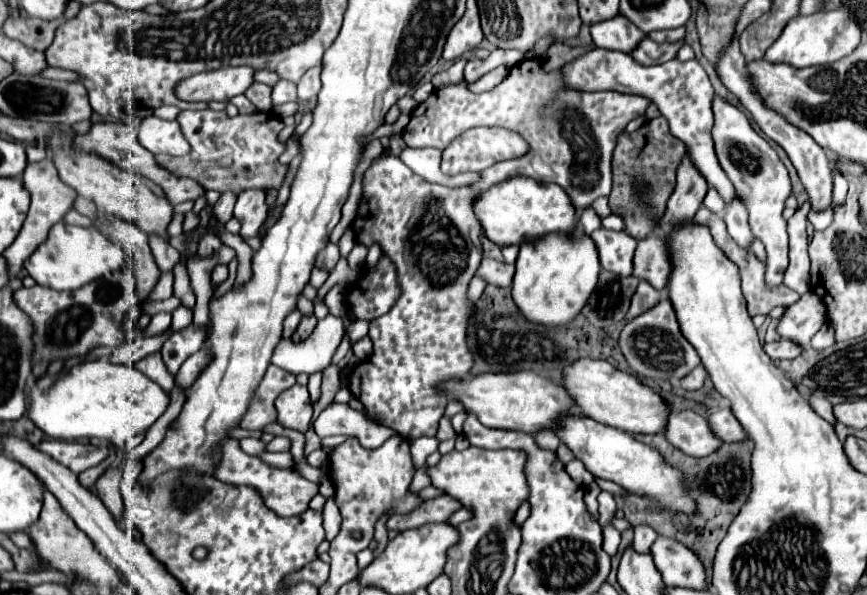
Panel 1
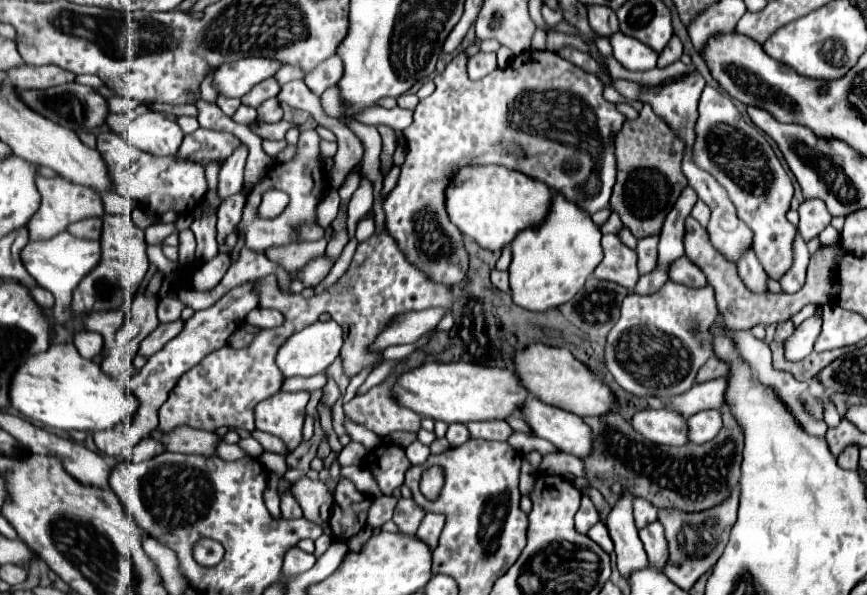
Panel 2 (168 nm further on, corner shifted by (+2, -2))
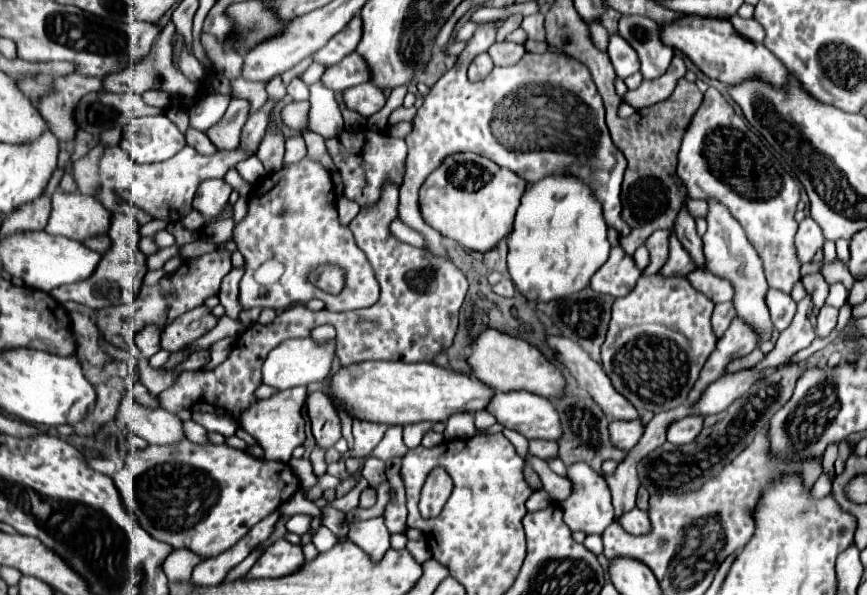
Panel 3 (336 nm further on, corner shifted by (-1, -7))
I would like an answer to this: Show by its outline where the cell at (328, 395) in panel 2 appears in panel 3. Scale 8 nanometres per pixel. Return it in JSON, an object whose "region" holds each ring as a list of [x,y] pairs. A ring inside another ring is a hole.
{"region":[[[308,392],[304,404],[308,408],[316,444],[322,448],[332,448],[334,442],[342,436],[340,434],[340,416],[336,412],[336,406],[324,392]]]}

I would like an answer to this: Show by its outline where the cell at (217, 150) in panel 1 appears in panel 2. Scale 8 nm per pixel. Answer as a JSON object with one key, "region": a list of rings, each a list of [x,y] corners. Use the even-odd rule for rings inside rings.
{"region":[[[199,127],[195,133],[185,135],[177,157],[195,161],[203,167],[207,167],[209,163],[221,165],[221,161],[225,157],[229,157],[229,153],[233,153],[233,149],[237,149],[237,145],[241,145],[241,141],[231,133]]]}

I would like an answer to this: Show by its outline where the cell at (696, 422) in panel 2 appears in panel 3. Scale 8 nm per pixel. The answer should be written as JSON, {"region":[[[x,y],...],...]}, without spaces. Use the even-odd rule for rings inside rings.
{"region":[[[692,414],[688,418],[680,418],[678,422],[672,422],[672,426],[668,426],[668,442],[670,444],[686,444],[692,442],[702,430],[702,418]]]}

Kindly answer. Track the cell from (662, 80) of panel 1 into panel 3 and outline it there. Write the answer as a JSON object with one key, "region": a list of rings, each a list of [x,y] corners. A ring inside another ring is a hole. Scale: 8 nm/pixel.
{"region":[[[710,200],[710,212],[708,212],[708,230],[702,236],[704,242],[704,268],[710,270],[712,274],[718,274],[722,278],[728,278],[734,288],[736,288],[736,296],[734,296],[734,306],[736,312],[740,316],[742,322],[746,322],[748,326],[752,326],[752,332],[758,336],[758,346],[766,340],[772,338],[772,322],[770,322],[770,314],[768,314],[768,306],[764,302],[764,294],[770,290],[764,272],[762,272],[762,260],[758,258],[754,246],[748,242],[742,226],[730,216],[728,208],[724,208],[722,204],[718,204],[716,200]]]}

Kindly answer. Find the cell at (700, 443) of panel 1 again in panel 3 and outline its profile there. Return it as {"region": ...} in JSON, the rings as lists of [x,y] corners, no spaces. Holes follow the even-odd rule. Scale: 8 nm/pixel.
{"region":[[[612,420],[608,432],[612,434],[612,442],[616,442],[616,446],[620,446],[620,450],[630,450],[640,440],[644,426],[640,420],[634,420],[634,422]]]}

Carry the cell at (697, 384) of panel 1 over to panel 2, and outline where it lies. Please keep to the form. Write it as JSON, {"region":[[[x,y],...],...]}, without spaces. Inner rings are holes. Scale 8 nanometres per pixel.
{"region":[[[709,357],[709,361],[699,369],[695,381],[697,381],[697,383],[701,383],[701,381],[711,381],[711,379],[717,379],[717,377],[725,375],[725,371],[727,371],[727,367],[723,365],[723,361],[719,361],[719,359],[715,359],[715,357]]]}

